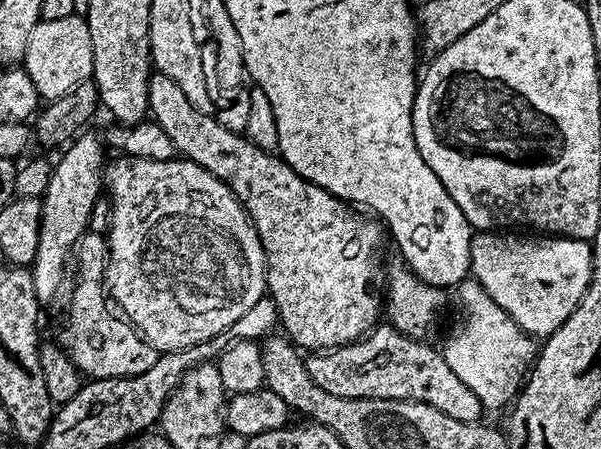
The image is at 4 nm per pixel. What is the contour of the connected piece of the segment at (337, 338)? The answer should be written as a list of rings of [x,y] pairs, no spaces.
[[[154,71],[149,77],[148,115],[154,124],[163,128],[167,138],[171,138],[171,142],[184,159],[194,160],[216,180],[224,182],[245,208],[265,251],[267,294],[275,302],[277,319],[284,335],[288,336],[298,349],[342,348],[345,344],[353,344],[361,337],[369,335],[378,327],[383,316],[383,296],[373,287],[383,280],[383,228],[372,215],[315,186],[310,180],[304,180],[302,176],[295,174],[295,170],[291,170],[291,166],[286,160],[281,159],[280,155],[264,152],[262,148],[252,144],[244,134],[227,130],[227,126],[223,126],[216,115],[193,107],[185,91],[162,72]]]

